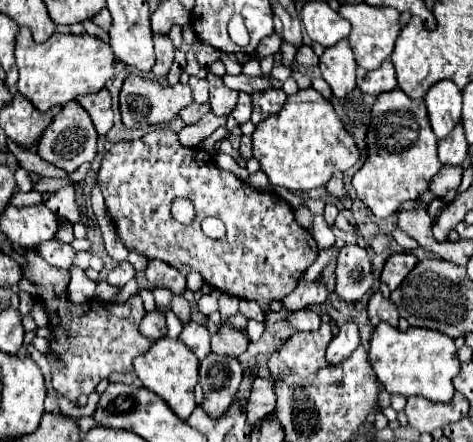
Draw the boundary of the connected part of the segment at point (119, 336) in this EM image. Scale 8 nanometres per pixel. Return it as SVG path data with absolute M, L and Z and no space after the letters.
M29 249L25 253L27 265L23 267L23 275L37 283L39 297L47 309L49 315L49 327L55 335L51 341L51 351L61 361L61 365L53 363L53 357L47 357L53 367L53 389L59 391L63 397L67 397L71 403L77 403L79 395L89 395L95 391L99 381L107 379L109 373L121 371L129 373L133 371L133 357L149 351L153 345L151 339L143 337L139 333L139 321L147 313L143 309L141 297L131 297L125 305L111 305L105 303L105 309L101 313L93 311L93 301L87 305L73 305L67 297L67 283L69 283L69 271L49 265L39 253Z

